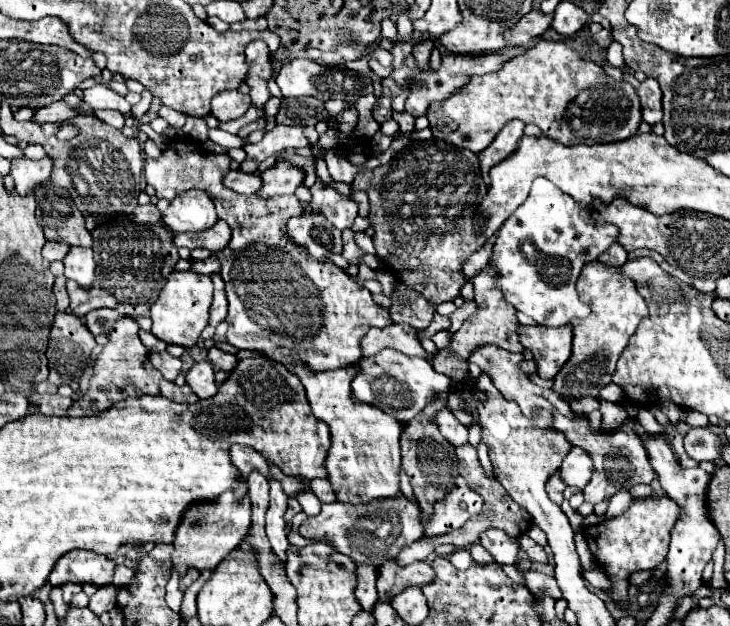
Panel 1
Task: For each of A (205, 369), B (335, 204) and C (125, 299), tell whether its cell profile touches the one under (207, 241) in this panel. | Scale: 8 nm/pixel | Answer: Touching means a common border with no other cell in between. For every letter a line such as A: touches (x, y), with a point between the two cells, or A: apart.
A: apart
B: apart
C: touches (173, 242)

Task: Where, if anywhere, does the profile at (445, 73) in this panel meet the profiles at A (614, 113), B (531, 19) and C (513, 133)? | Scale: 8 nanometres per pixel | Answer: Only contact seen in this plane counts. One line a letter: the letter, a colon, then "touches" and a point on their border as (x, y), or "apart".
A: touches (493, 71)
B: touches (517, 45)
C: apart

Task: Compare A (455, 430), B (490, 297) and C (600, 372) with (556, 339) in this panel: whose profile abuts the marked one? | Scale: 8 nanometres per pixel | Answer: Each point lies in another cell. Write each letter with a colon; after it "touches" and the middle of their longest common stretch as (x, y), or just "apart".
A: apart
B: touches (518, 338)
C: touches (570, 352)

